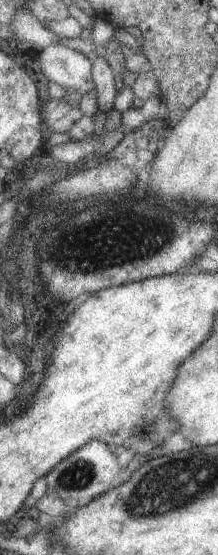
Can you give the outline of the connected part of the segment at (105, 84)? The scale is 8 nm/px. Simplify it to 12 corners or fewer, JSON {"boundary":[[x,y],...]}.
{"boundary":[[93,61],[97,105],[92,111],[113,108],[117,88],[109,64]]}

